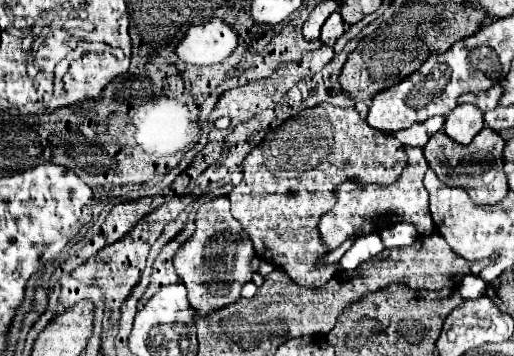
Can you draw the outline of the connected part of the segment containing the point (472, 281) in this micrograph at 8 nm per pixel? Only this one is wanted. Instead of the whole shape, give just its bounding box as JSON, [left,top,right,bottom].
[460,276,486,300]

